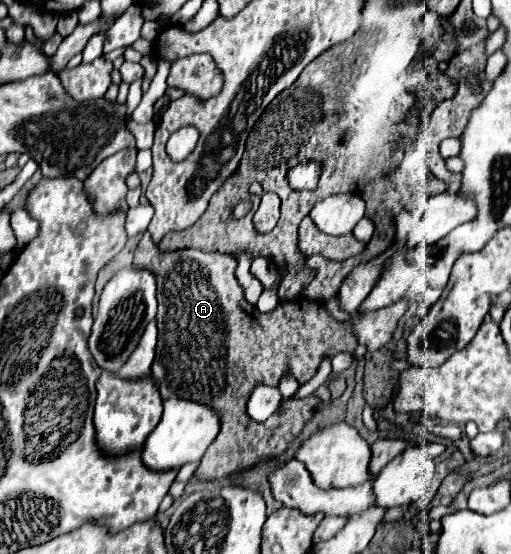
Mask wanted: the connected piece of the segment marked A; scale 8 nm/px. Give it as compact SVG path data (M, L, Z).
M145 232L137 250L135 250L135 268L145 268L157 276L157 324L159 324L159 342L157 342L157 356L153 362L151 378L159 384L161 398L167 400L171 396L193 400L213 408L221 418L219 436L207 448L201 458L201 464L195 470L197 480L223 480L233 474L245 472L257 466L265 458L281 456L289 444L299 436L303 426L323 406L319 396L307 396L303 400L287 400L280 413L274 413L272 419L265 422L255 422L245 414L245 402L255 388L255 384L265 382L269 386L277 386L283 372L289 370L299 384L309 382L325 356L333 358L339 352L353 354L357 348L355 332L351 323L339 323L327 316L327 308L321 302L313 302L307 298L297 298L291 302L281 302L275 310L261 314L255 306L251 306L243 298L243 288L235 276L237 260L225 254L209 254L195 248L185 248L177 252L161 254L159 248L153 244L151 236Z

